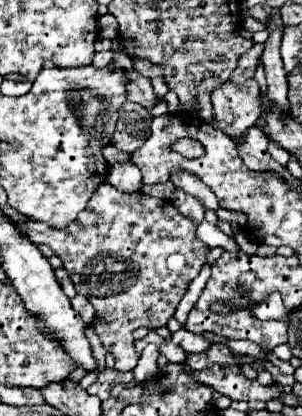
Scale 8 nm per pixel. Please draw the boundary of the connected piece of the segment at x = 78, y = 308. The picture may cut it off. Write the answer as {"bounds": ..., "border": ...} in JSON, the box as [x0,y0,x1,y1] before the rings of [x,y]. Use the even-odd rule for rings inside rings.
{"bounds":[70,294,95,325],"border":[[[76,294],[76,296],[70,300],[73,309],[81,316],[83,321],[90,325],[95,316],[95,309],[83,295]]]}

